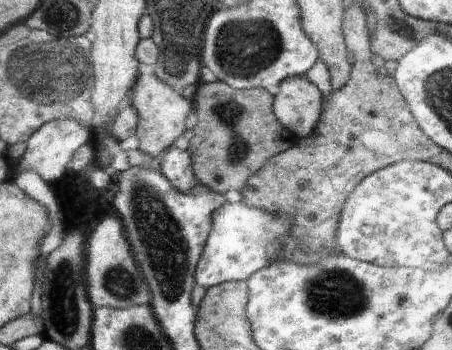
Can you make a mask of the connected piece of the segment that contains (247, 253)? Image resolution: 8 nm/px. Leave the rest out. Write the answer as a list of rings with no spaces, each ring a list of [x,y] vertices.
[[[226,201],[211,215],[213,225],[194,273],[195,284],[209,289],[225,282],[246,281],[253,273],[266,268],[277,257],[291,221],[271,217],[263,209],[255,209],[241,201]]]

